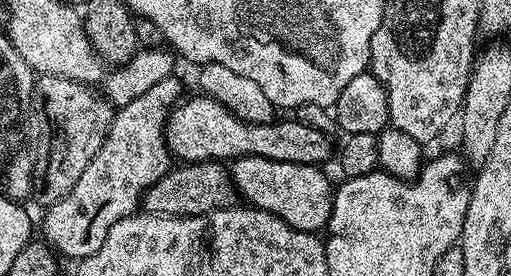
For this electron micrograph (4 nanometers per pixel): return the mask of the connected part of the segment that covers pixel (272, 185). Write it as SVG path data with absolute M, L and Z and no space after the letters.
M241 156L230 165L231 181L235 183L235 191L243 196L248 205L260 208L277 218L281 218L289 226L293 226L302 232L319 234L326 229L327 219L331 217L331 197L333 184L327 181L322 167L313 164L298 164L297 162L277 162L273 158L261 158L260 156Z

